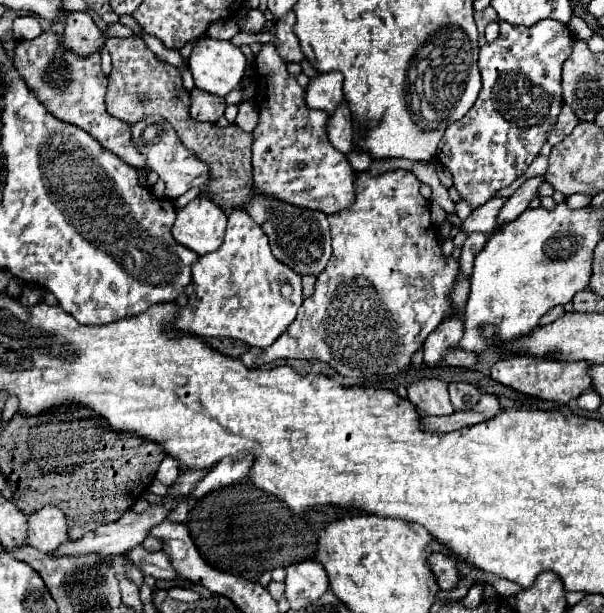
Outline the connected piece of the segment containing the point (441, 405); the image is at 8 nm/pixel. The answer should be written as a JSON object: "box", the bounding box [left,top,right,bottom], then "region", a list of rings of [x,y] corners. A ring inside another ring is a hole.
{"box":[408,378,452,416],"region":[[[422,378],[408,386],[408,400],[416,404],[422,414],[442,416],[452,414],[450,398],[448,398],[448,384],[440,378]]]}

